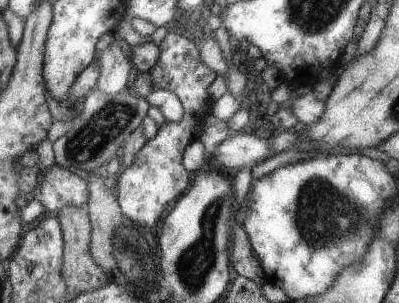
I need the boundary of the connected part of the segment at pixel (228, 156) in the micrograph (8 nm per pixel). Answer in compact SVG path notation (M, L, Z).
M238 131L235 136L227 136L216 147L211 157L212 164L210 165L216 169L219 166L226 167L226 169L237 167L242 170L246 166L257 165L272 156L267 139Z

